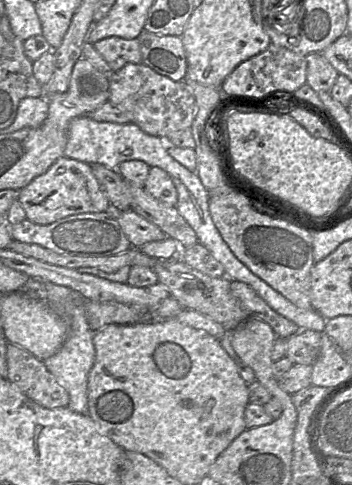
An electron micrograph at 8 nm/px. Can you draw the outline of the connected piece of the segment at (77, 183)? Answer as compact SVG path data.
M65 156L58 158L44 174L18 191L18 200L25 210L26 218L40 225L48 225L73 215L112 210L109 199L93 175L91 165Z

